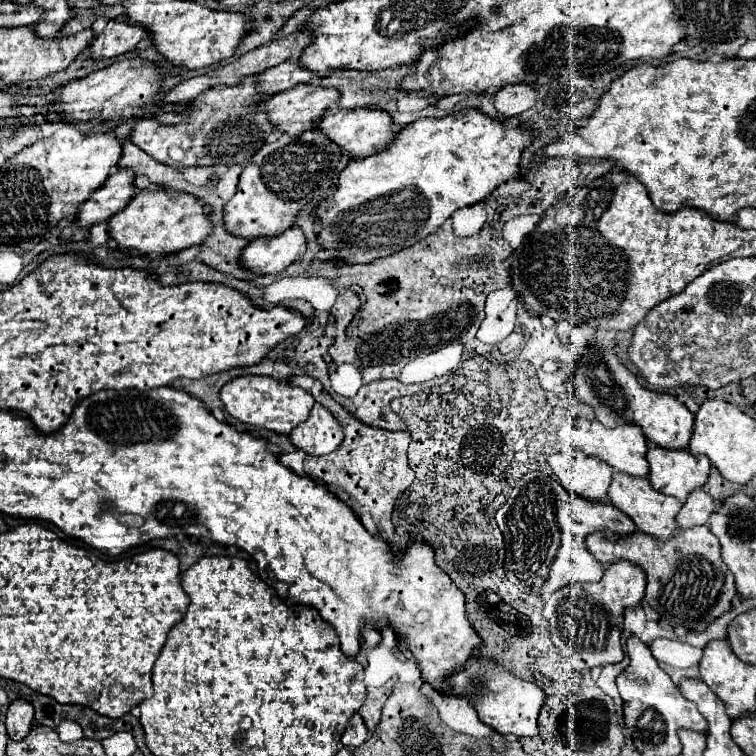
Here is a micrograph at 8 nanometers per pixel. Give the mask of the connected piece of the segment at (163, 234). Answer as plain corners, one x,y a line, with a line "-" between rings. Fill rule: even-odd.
142,189
142,191
138,191
138,195
134,199
130,199
130,203
122,211
114,213
112,219
108,221
108,235
110,235
110,239
116,241
118,249
138,251
140,255
150,255
150,253
170,255
170,253
178,253
182,249
188,249
192,245
200,245
200,241
204,241
204,237
208,235
208,229
212,229
212,221
208,221
208,215
204,211
204,203
188,193
172,193
168,189

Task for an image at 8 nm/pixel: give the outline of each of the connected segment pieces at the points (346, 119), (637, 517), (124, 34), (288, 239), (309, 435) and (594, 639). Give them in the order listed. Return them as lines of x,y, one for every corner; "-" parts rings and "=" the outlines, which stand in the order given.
352,109
352,111
326,111
322,113
322,121
318,129
332,141
336,143
342,151
350,153
354,159
364,159
374,155
374,151
384,151
390,143
392,137
396,135
396,127
390,119
388,113
376,111
376,109
=
618,471
618,473
614,473
608,499
618,511
622,511
624,515
628,515
634,521
634,525
638,527
636,531
646,533
646,535
650,535
658,541
668,541
668,539
674,537
674,533
676,533
676,515
678,515
682,505
676,501
676,497
656,493
648,479
628,477
626,473
=
98,17
96,23
92,23
92,29
100,31
88,47
90,59
94,61
128,53
140,43
140,39
148,37
146,29
142,27
130,27
126,21
114,21
106,17
=
288,229
276,237
252,239
240,253
240,263
256,275
280,273
298,261
306,251
306,239
300,229
=
316,403
312,407
310,419
290,433
290,441
306,455
320,457
332,453
344,441
344,431
334,415
326,407
=
618,561
604,571
598,583
574,583
552,593
542,609
550,623
550,641
574,671
590,671
594,667
614,665
624,659
620,645
622,617
628,607
638,607
644,599
644,573
628,561

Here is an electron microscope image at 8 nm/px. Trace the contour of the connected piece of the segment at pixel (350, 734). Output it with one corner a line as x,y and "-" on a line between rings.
356,713
350,719
350,723
348,723
348,727
346,727
344,735
342,735
342,745
344,747
360,747
366,739
368,739
368,729
366,729
362,717

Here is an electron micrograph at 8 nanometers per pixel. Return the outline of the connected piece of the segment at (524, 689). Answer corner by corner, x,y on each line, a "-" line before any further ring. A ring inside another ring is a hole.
476,657
466,663
462,673
450,679
452,693
456,697
468,697
480,715
480,721
490,725
496,733
504,737
534,737
538,735
538,713
546,703
546,695
540,687
530,681
522,681
512,673
500,669
492,661
478,661

